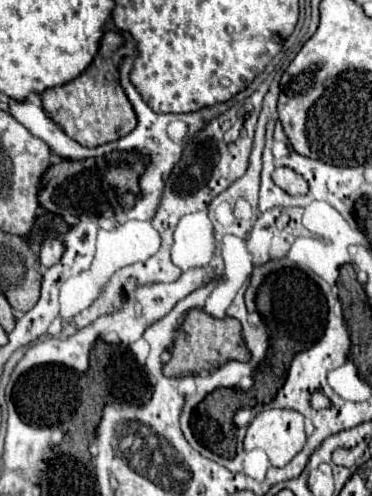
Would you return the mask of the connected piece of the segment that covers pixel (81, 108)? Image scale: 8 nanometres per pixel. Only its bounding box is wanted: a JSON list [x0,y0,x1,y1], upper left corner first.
[42,31,138,147]

